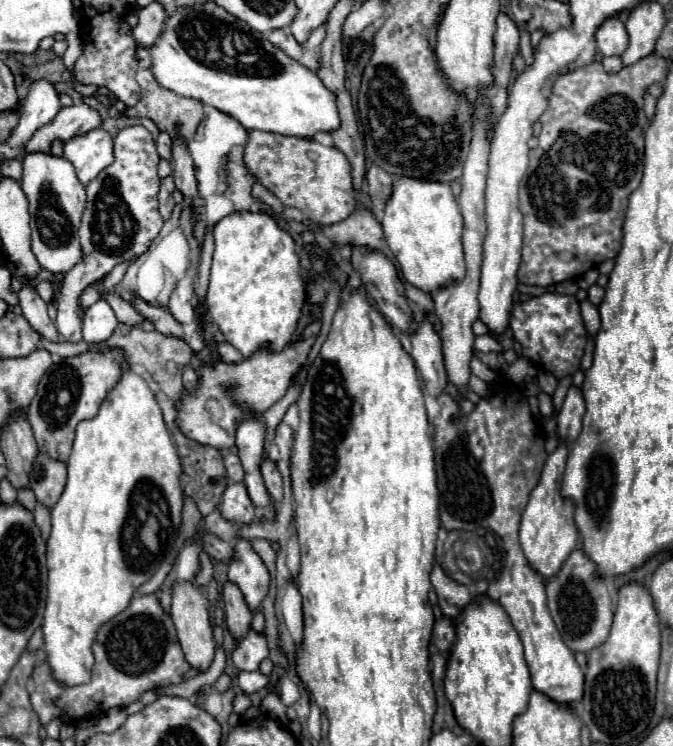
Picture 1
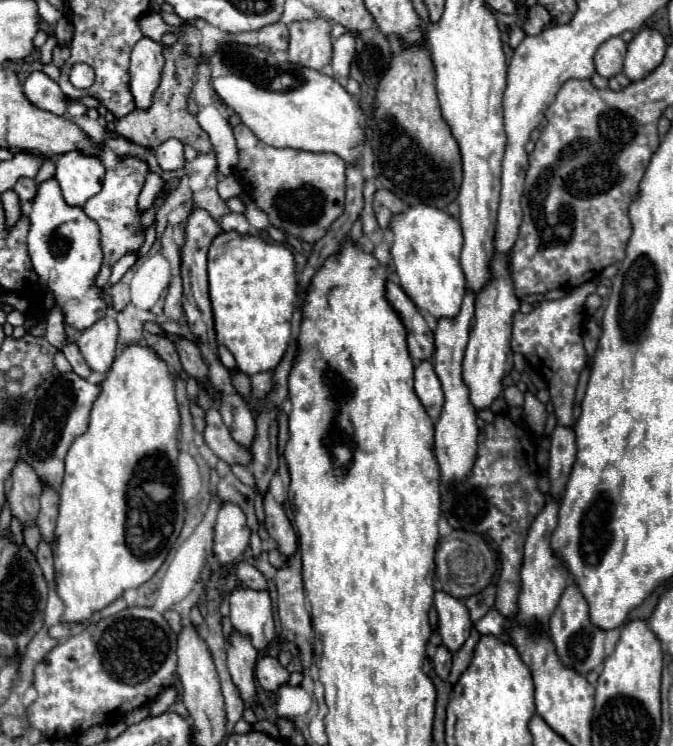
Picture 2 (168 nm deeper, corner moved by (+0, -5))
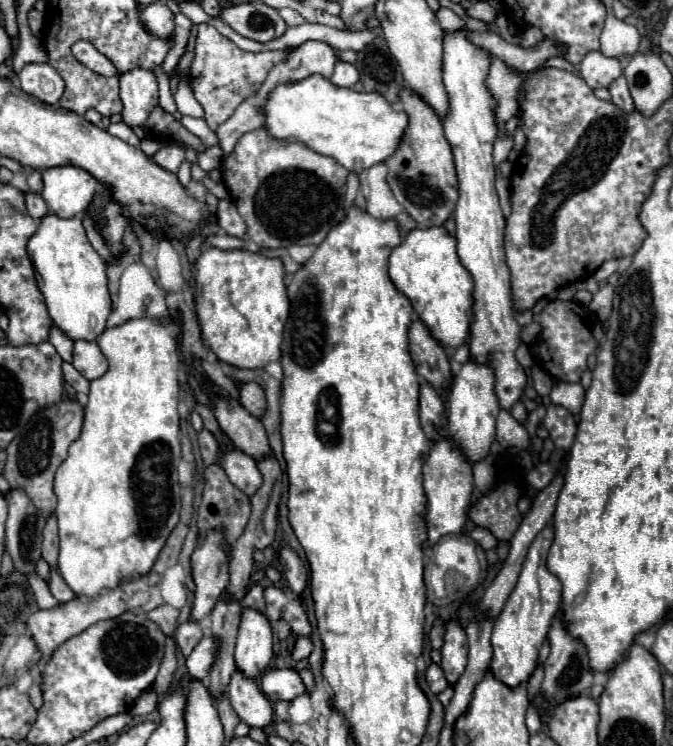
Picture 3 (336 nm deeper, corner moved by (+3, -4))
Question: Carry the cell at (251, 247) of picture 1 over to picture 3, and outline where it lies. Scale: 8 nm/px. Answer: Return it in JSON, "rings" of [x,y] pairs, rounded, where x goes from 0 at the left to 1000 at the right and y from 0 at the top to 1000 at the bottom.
{"rings":[[[311,331],[299,339],[290,353],[293,361],[293,428],[299,436],[299,446],[305,462],[334,487],[358,492],[358,495],[391,495],[403,484],[415,484],[418,479],[418,457],[421,438],[429,425],[429,398],[423,385],[423,361],[418,347],[403,347],[388,339],[376,339],[367,334],[322,334]]]}

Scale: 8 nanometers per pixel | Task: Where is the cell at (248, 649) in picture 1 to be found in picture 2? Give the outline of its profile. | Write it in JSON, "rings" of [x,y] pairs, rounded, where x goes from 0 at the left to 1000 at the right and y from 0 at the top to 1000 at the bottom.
{"rings":[[[392,879],[380,887],[380,912],[383,917],[398,925],[410,928],[416,920],[422,920],[431,909],[431,901],[404,879]]]}

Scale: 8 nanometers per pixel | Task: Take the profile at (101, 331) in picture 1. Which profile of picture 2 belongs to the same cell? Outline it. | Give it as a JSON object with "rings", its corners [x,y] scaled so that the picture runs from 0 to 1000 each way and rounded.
{"rings":[[[158,424],[143,437],[125,442],[116,453],[116,466],[140,499],[160,499],[172,480],[172,453],[175,437],[172,429]]]}

